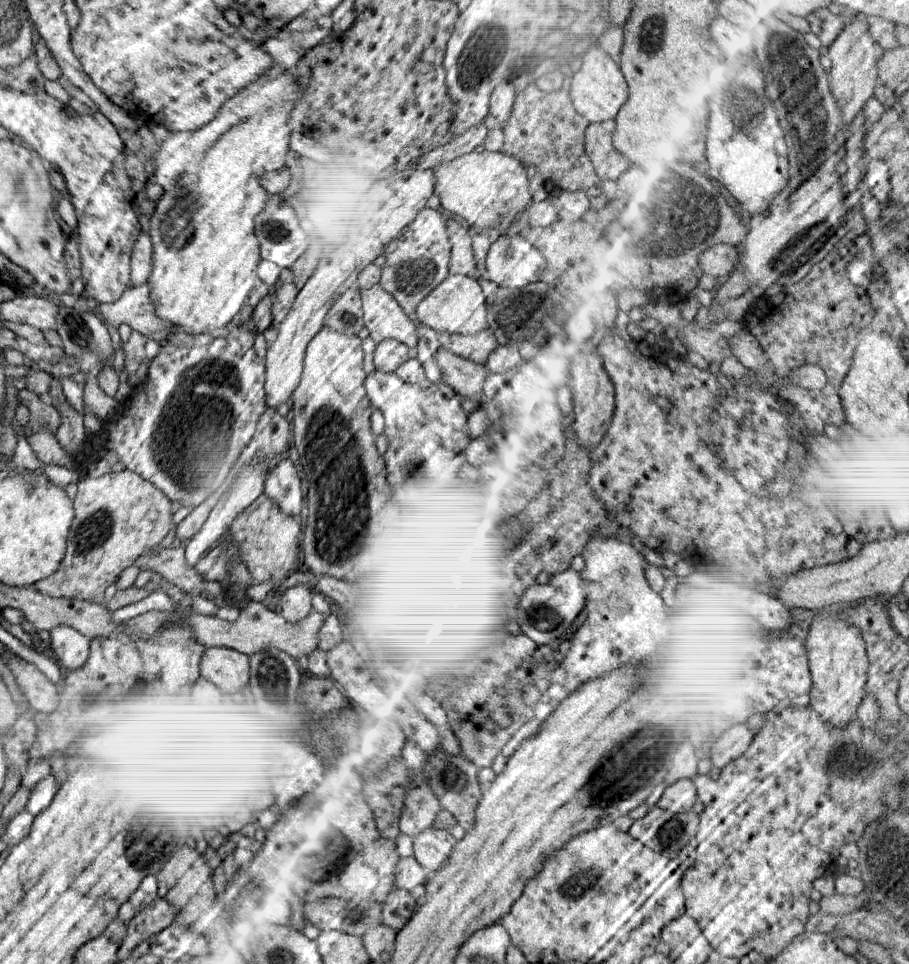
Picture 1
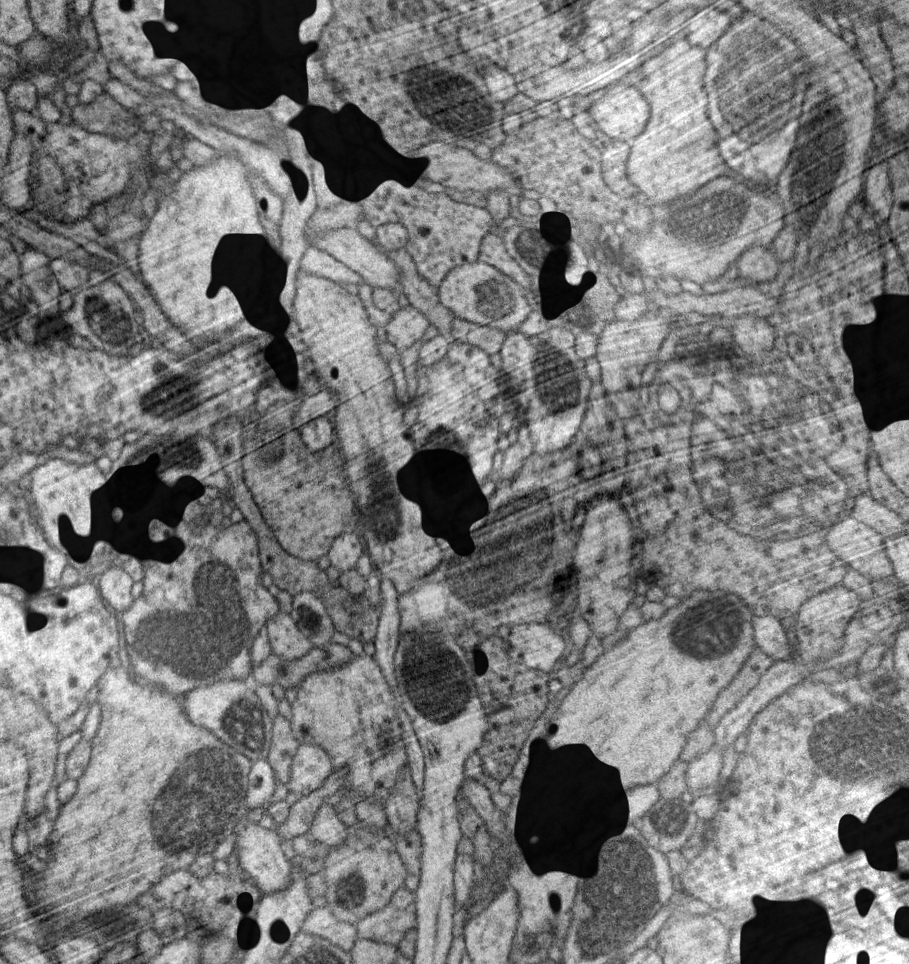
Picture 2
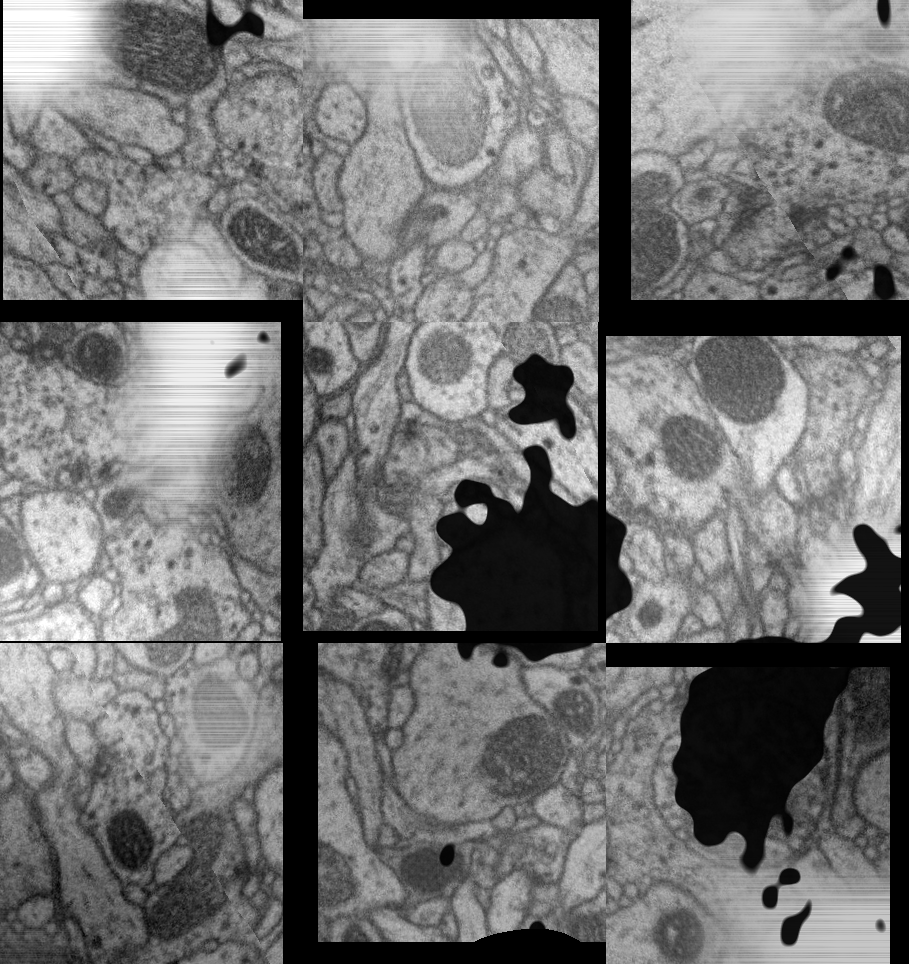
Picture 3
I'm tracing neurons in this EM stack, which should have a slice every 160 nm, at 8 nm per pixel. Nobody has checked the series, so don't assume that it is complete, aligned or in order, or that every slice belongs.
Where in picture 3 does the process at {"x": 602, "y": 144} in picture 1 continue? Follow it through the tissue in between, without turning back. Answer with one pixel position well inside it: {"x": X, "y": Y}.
{"x": 326, "y": 174}

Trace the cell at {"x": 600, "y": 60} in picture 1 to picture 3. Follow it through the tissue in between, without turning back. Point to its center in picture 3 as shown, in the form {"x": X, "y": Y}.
{"x": 341, "y": 113}

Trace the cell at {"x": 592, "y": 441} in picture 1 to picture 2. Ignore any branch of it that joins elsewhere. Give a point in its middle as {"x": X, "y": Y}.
{"x": 622, "y": 351}

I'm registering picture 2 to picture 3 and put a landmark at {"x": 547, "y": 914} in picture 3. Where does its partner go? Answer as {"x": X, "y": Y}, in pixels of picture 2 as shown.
{"x": 242, "y": 962}

